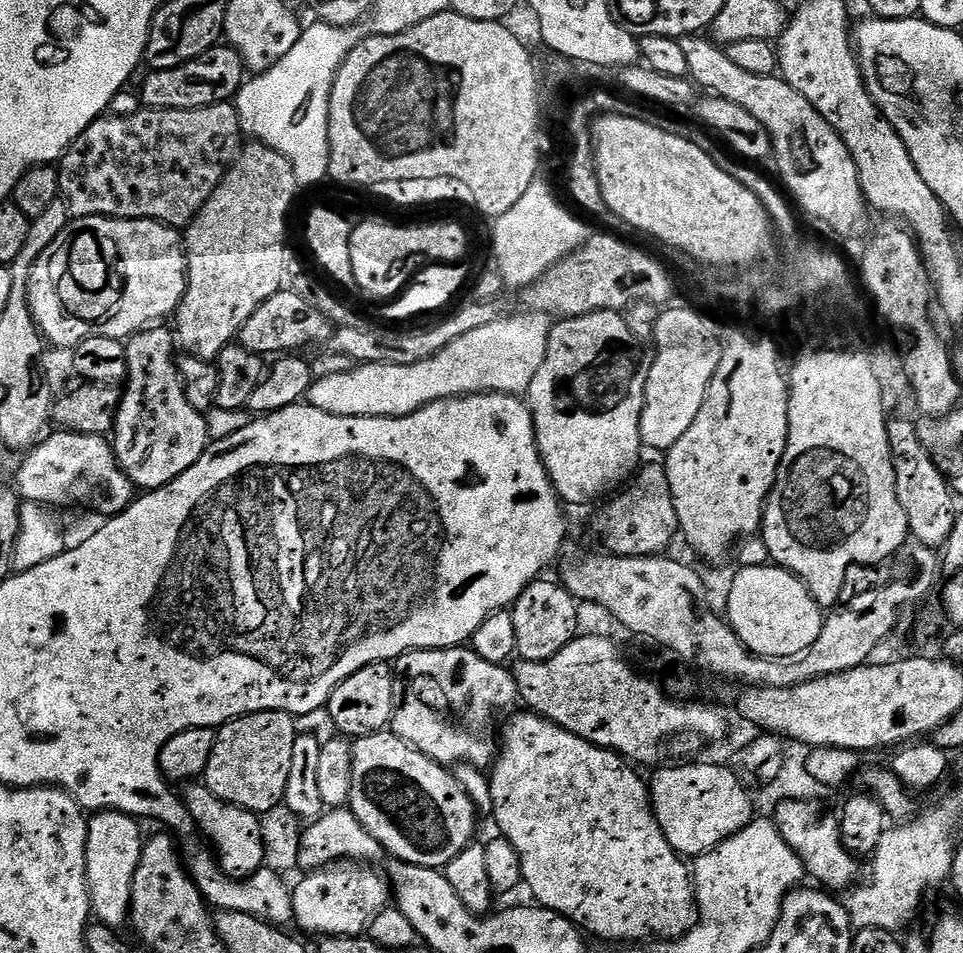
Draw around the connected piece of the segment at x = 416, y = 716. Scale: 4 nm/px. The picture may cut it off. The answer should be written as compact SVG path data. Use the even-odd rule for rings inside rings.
M467 647L426 648L413 650L400 657L394 664L396 685L396 707L392 710L391 731L407 744L412 744L421 752L445 766L472 764L484 770L498 755L498 724L496 715L503 708L517 703L515 675L507 667L486 662Z

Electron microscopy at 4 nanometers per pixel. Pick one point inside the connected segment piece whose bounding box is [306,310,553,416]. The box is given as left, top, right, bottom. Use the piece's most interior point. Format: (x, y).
(503, 357)

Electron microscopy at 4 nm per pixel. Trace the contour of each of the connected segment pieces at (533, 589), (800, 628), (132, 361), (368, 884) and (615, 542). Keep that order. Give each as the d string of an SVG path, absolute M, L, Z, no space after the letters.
M537 578L533 584L526 586L526 590L522 590L510 608L514 618L514 632L518 634L516 650L520 660L554 658L558 650L562 650L578 635L576 627L580 624L581 605L575 596L565 590L563 583L544 579L548 578Z
M779 566L740 568L737 573L728 592L726 619L755 656L786 658L814 646L826 616L796 575Z
M152 326L127 341L128 379L122 385L120 409L114 425L114 447L120 468L140 490L161 488L186 474L206 447L200 427L205 413L194 410L184 393L178 360L172 357L174 336L164 326Z
M333 860L325 868L304 874L292 893L292 918L295 927L304 932L317 932L317 937L358 936L370 921L390 904L390 884L375 872L368 862Z
M663 463L647 464L639 469L638 475L627 487L617 491L603 505L605 508L596 516L596 532L604 539L608 547L605 549L611 555L659 556L669 551L672 539L680 532L667 467Z

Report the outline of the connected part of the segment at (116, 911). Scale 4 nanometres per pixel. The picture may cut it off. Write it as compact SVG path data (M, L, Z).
M97 812L89 819L86 840L86 872L88 893L92 899L95 919L107 928L123 929L129 923L132 910L132 887L138 862L142 858L145 833L140 833L141 821L125 812Z

